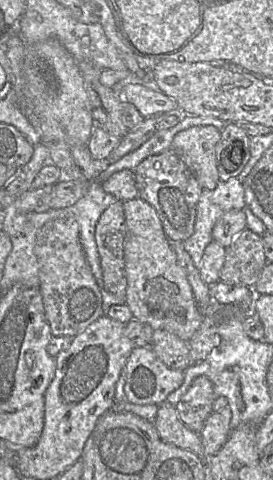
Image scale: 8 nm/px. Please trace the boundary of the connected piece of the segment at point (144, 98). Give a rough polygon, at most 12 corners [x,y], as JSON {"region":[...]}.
{"region":[[141,83],[125,84],[123,102],[144,118],[178,108],[174,99]]}

